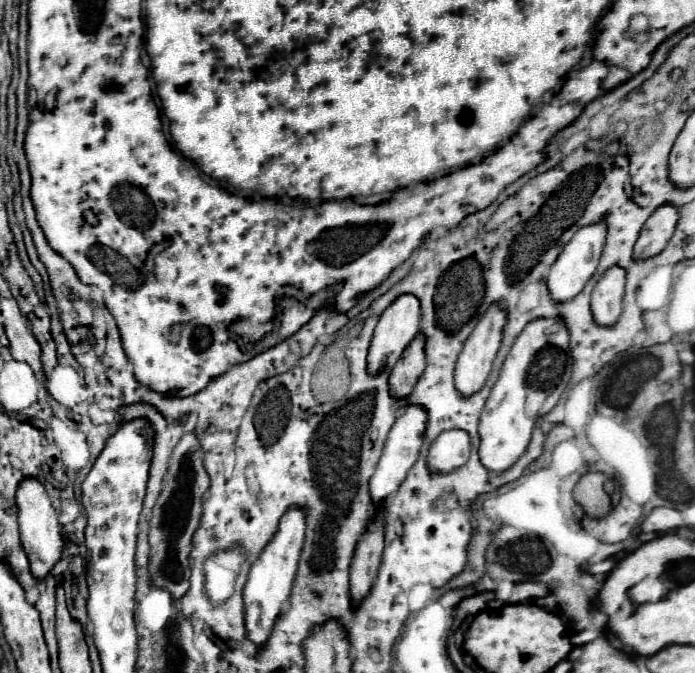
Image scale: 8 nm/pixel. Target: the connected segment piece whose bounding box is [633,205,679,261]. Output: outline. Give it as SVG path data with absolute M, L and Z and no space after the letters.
M673 205L659 207L643 225L641 235L633 249L633 259L641 261L641 259L659 255L665 249L665 245L669 243L673 231L675 231L677 219L679 219L677 207L673 207Z

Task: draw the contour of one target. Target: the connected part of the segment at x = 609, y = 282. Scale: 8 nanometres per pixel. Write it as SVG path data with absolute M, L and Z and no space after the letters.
M611 267L595 285L591 295L591 313L597 325L611 327L621 315L621 301L625 289L625 271Z

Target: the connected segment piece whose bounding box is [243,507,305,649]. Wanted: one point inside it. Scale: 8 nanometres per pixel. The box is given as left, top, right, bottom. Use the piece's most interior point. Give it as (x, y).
(269, 585)

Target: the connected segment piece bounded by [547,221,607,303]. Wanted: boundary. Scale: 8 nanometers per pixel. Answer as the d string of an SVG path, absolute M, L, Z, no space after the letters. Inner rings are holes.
M599 221L595 225L587 225L587 227L579 229L573 235L573 239L565 245L565 249L561 251L561 255L557 257L557 261L553 263L553 267L547 275L547 287L549 287L549 295L553 301L565 303L583 291L583 287L587 285L587 281L591 279L591 275L597 269L597 263L599 263L603 245L605 245L605 235L607 235L605 221Z

